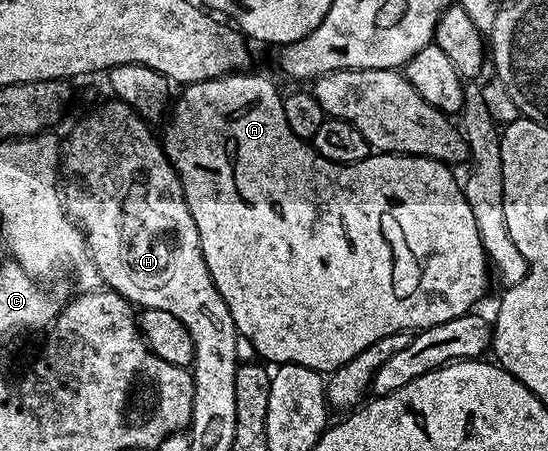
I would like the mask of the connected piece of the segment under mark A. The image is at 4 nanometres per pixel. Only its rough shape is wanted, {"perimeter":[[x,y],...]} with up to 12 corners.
{"perimeter":[[261,73],[163,148],[266,362],[328,375],[468,314],[454,170],[331,163]]}

